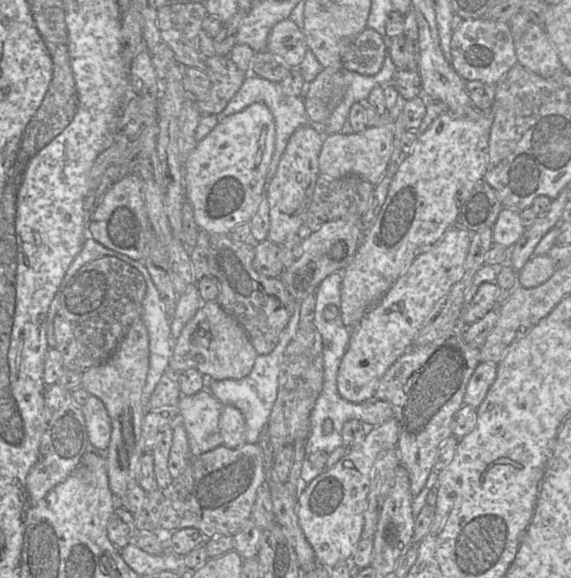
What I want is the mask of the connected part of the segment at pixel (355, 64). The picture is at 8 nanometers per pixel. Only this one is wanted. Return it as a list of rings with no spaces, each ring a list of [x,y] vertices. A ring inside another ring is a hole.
[[[366,27],[342,50],[343,69],[361,75],[377,74],[384,59],[384,41],[381,35],[370,27]]]

